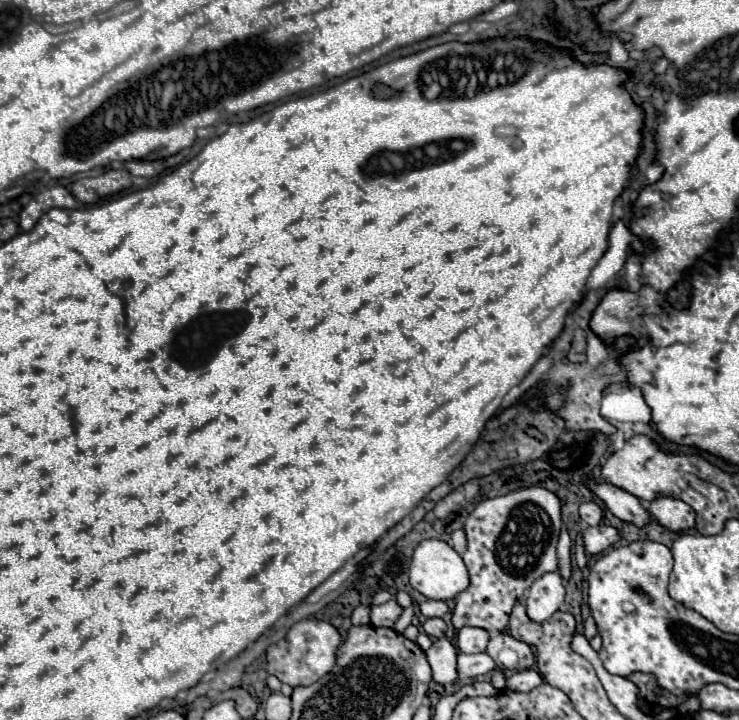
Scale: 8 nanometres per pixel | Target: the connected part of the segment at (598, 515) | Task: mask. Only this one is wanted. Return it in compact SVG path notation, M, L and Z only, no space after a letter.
M584 502L578 508L580 518L588 524L588 526L598 526L602 520L602 508L596 502Z

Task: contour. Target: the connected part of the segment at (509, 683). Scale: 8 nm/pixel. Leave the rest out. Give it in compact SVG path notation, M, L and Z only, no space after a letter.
M514 672L506 680L506 688L514 692L530 692L540 684L542 684L542 676L538 672Z

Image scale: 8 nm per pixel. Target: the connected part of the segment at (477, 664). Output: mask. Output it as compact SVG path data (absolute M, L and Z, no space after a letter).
M458 652L458 678L476 678L476 676L484 676L490 670L494 670L496 664L492 662L492 658L488 654L462 654Z

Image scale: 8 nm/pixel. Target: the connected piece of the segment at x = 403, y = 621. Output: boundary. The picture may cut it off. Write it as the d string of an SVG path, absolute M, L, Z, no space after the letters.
M404 608L404 610L402 610L402 614L400 614L400 618L398 618L398 620L396 620L396 624L394 624L394 630L402 634L402 632L404 632L404 628L412 622L413 617L414 608Z

